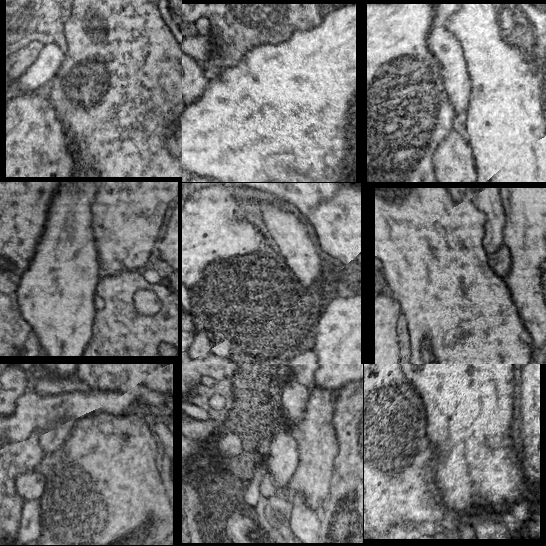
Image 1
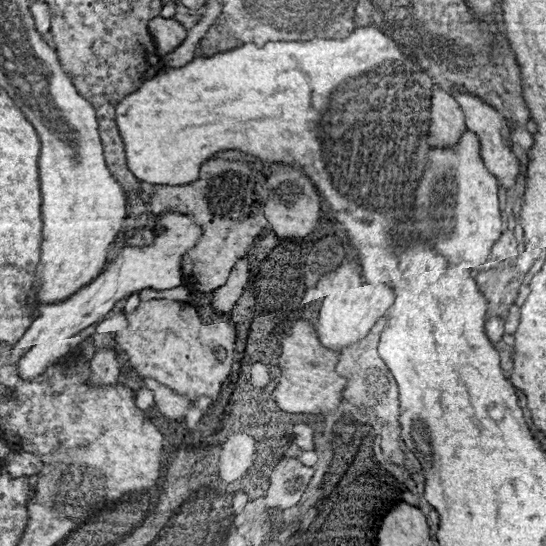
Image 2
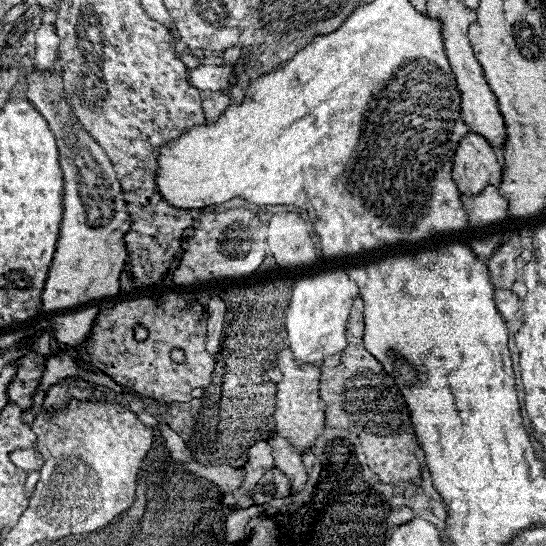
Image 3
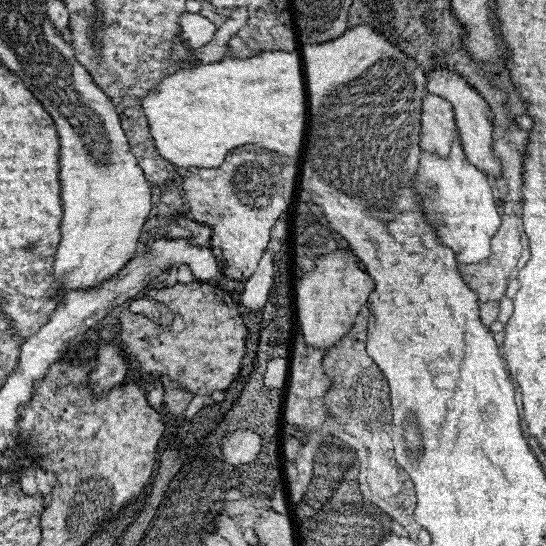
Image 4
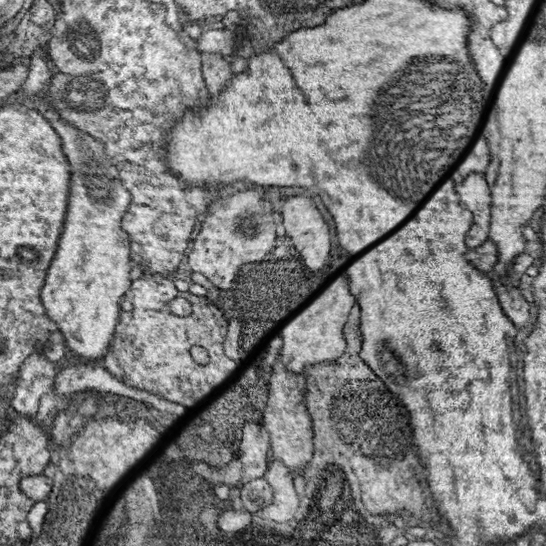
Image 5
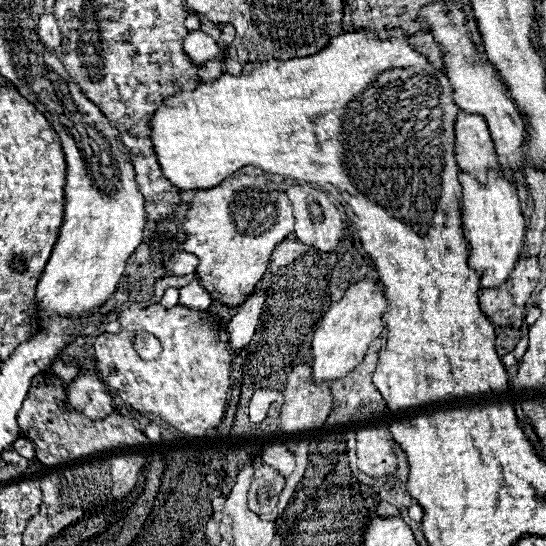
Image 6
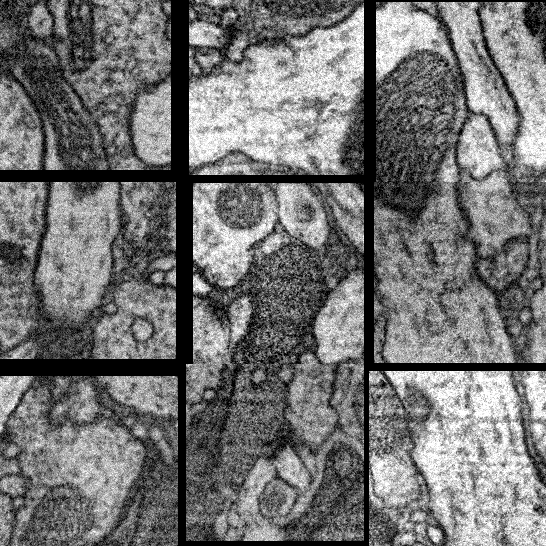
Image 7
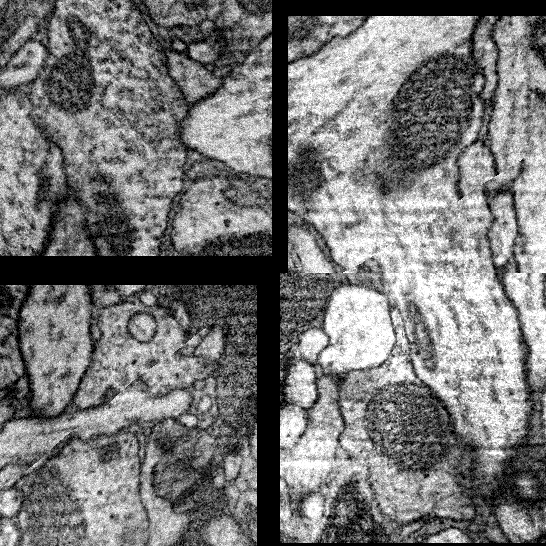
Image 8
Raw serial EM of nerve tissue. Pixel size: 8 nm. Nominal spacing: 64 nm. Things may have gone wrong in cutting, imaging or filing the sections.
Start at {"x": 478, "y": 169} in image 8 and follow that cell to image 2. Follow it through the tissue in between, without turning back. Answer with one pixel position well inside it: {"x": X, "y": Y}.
{"x": 447, "y": 121}

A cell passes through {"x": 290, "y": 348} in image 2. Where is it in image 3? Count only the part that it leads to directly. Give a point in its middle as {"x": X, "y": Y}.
{"x": 300, "y": 414}

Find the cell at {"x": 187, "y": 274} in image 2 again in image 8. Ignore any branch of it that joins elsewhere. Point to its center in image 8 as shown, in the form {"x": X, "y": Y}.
{"x": 206, "y": 216}

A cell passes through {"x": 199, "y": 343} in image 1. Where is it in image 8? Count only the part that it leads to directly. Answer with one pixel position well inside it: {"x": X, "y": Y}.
{"x": 211, "y": 347}

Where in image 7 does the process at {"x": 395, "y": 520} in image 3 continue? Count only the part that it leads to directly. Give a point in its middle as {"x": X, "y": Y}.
{"x": 401, "y": 540}

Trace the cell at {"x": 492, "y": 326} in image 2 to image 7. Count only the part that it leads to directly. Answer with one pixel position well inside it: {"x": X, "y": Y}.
{"x": 512, "y": 301}

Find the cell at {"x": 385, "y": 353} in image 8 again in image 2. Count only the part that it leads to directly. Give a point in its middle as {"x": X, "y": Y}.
{"x": 350, "y": 309}

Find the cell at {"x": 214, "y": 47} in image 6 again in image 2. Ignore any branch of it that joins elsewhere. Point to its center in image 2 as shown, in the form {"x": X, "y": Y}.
{"x": 168, "y": 34}

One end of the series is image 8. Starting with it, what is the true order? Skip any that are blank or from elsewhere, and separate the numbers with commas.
8, 1, 5, 3, 7, 6, 4, 2

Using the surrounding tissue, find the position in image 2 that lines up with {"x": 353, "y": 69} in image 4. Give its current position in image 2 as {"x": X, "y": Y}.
{"x": 365, "y": 62}

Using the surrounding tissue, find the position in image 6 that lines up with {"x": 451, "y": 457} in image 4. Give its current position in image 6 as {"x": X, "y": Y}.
{"x": 445, "y": 431}

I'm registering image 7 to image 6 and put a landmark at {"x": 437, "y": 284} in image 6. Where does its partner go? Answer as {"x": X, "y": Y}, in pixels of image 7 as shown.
{"x": 432, "y": 259}

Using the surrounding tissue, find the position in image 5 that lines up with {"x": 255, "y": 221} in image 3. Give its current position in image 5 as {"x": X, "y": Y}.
{"x": 265, "y": 201}

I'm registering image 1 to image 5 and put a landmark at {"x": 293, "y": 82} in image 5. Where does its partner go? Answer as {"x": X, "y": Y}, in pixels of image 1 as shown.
{"x": 264, "y": 96}

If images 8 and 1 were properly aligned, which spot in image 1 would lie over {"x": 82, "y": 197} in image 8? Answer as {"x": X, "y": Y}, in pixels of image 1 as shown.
{"x": 85, "y": 201}

